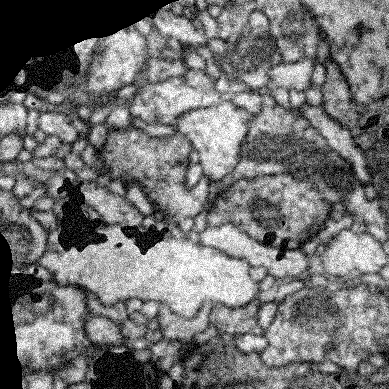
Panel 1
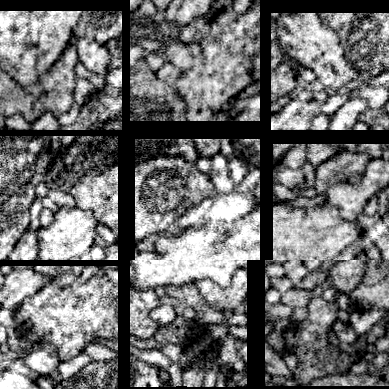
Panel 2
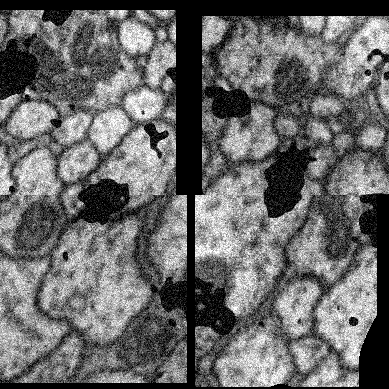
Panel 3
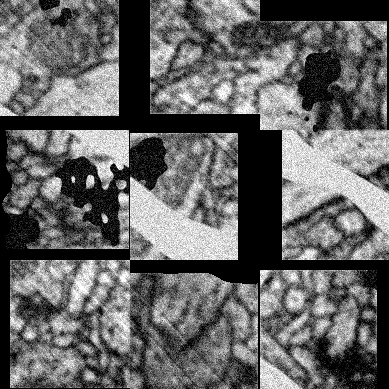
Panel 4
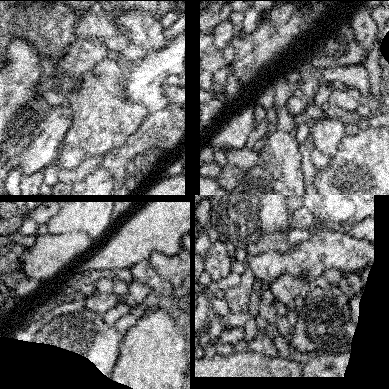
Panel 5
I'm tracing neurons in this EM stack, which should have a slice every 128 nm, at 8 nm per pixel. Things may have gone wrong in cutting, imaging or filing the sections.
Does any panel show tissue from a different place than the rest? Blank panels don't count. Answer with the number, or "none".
3

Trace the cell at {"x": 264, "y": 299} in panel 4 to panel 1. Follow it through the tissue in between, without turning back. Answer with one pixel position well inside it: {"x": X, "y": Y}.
{"x": 175, "y": 328}

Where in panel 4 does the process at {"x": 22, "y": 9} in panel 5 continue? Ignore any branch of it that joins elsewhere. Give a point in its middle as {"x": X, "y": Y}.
{"x": 189, "y": 372}

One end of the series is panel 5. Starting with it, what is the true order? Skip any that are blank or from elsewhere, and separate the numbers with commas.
5, 4, 2, 1

